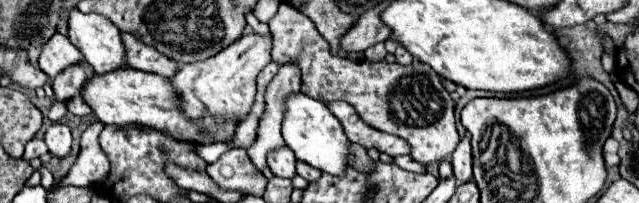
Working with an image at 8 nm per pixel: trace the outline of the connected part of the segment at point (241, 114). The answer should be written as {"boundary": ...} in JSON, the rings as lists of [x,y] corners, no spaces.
{"boundary":[[[243,34],[237,42],[233,42],[231,46],[227,46],[225,50],[221,50],[219,54],[195,62],[195,64],[185,64],[177,76],[171,78],[171,84],[175,86],[175,90],[179,92],[181,100],[183,100],[183,112],[189,118],[199,118],[205,112],[209,114],[225,114],[229,118],[245,118],[253,106],[255,100],[255,78],[257,74],[271,62],[271,36],[261,36],[261,34]]]}

